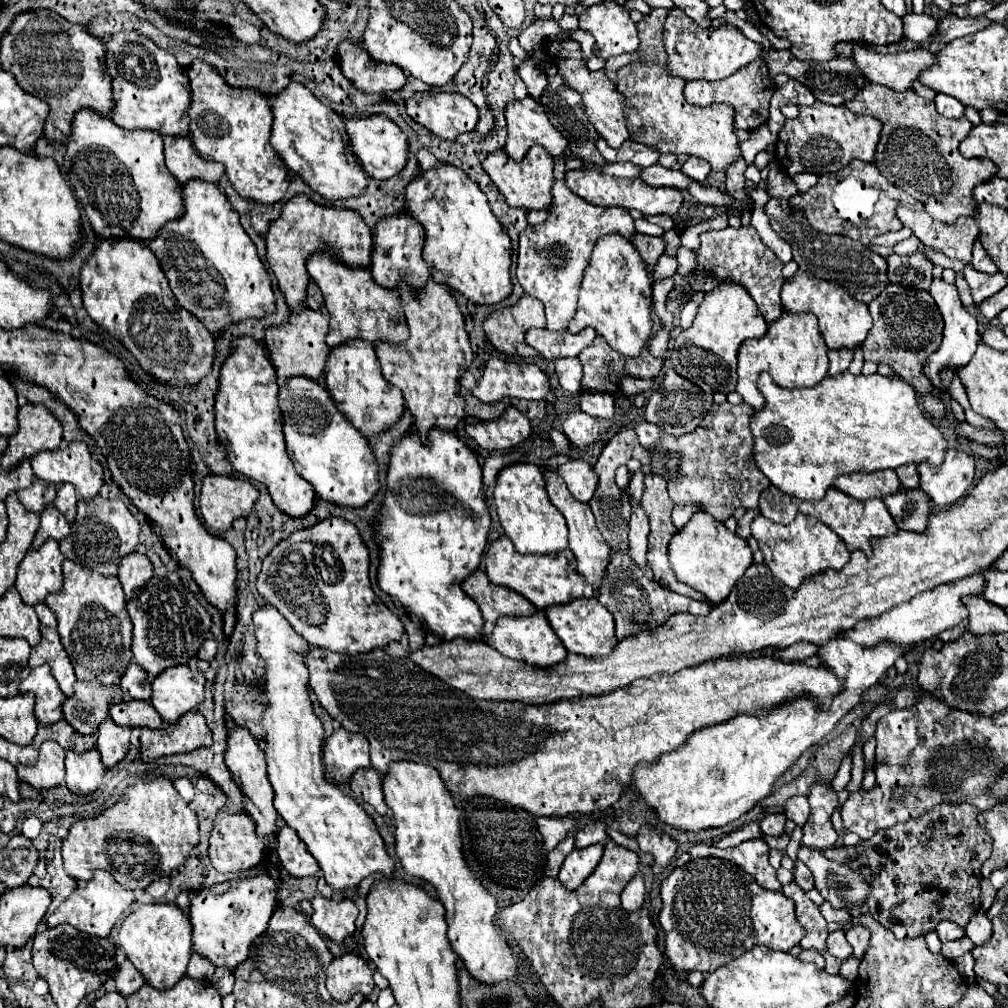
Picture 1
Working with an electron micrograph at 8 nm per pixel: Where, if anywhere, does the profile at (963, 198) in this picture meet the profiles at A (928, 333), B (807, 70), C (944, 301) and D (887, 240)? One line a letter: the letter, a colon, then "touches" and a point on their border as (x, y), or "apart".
A: apart
B: touches (856, 95)
C: apart
D: apart

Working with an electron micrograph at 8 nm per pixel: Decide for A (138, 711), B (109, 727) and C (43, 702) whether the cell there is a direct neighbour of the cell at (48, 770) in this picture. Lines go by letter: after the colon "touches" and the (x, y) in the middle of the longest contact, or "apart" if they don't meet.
A: apart
B: apart
C: apart

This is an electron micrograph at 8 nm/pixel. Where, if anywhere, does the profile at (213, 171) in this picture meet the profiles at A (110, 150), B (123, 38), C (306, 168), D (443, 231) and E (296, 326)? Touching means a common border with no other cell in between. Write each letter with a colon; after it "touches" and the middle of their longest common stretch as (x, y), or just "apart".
A: touches (167, 166)
B: touches (174, 136)
C: apart
D: apart
E: apart

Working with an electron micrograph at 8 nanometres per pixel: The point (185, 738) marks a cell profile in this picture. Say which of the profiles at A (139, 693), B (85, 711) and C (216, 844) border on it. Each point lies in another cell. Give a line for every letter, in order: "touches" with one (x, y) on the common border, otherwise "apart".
A: apart
B: apart
C: apart

